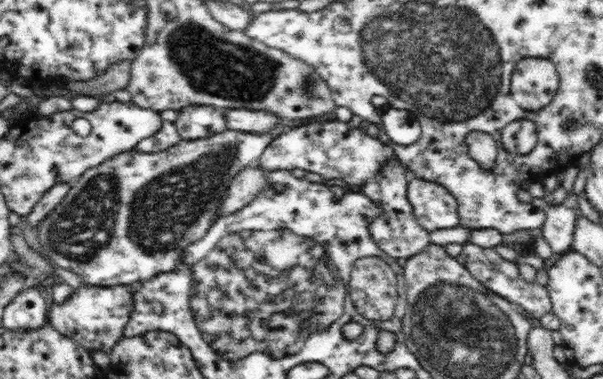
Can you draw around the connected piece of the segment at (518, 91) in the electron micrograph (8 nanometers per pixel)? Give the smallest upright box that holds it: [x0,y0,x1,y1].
[511,58,560,111]

